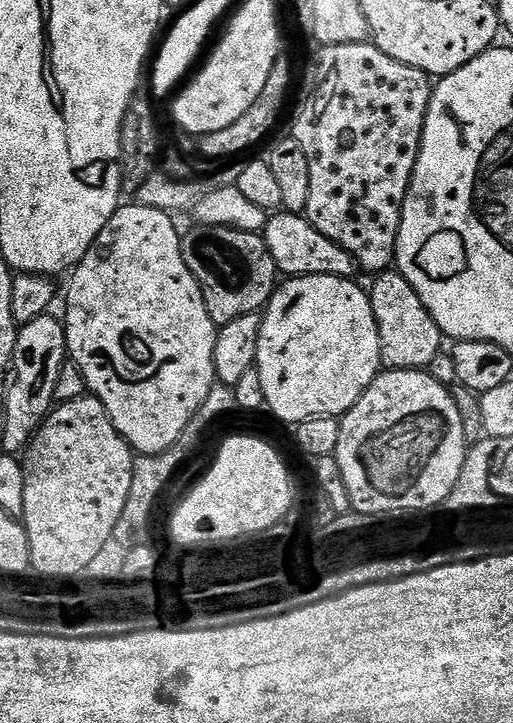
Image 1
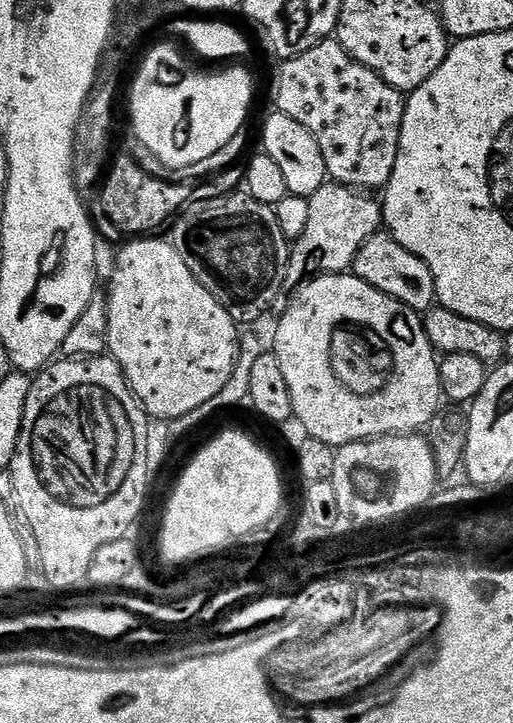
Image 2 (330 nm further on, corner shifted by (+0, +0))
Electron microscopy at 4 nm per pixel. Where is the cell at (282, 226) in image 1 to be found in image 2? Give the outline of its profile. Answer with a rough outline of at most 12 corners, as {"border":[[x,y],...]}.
{"border":[[376,232],[351,271],[423,314],[434,274],[406,246]]}

